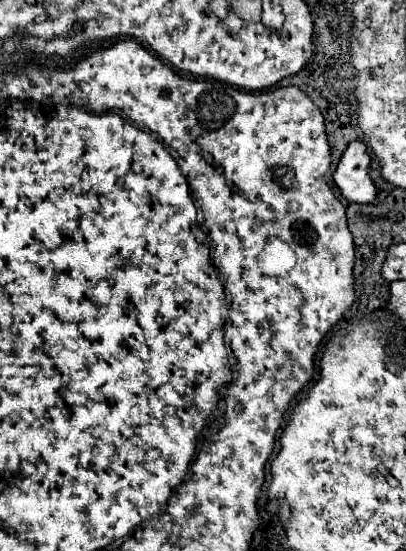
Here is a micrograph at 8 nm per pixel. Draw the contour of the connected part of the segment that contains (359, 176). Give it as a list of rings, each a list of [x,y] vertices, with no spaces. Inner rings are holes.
[[[354,140],[344,150],[332,180],[340,188],[340,194],[356,204],[370,204],[376,198],[376,186],[368,176],[370,156],[362,140]]]

